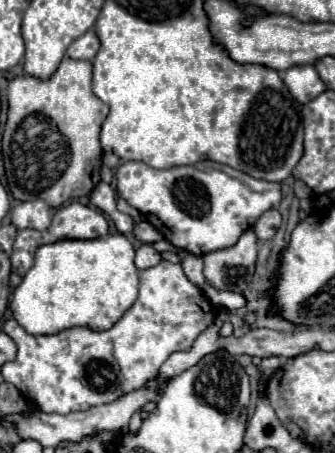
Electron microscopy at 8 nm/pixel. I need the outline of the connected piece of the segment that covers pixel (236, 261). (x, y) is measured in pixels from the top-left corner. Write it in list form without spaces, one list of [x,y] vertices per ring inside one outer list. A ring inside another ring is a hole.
[[[246,230],[242,238],[230,246],[204,256],[204,276],[218,290],[244,292],[252,280],[256,264],[256,234]]]

